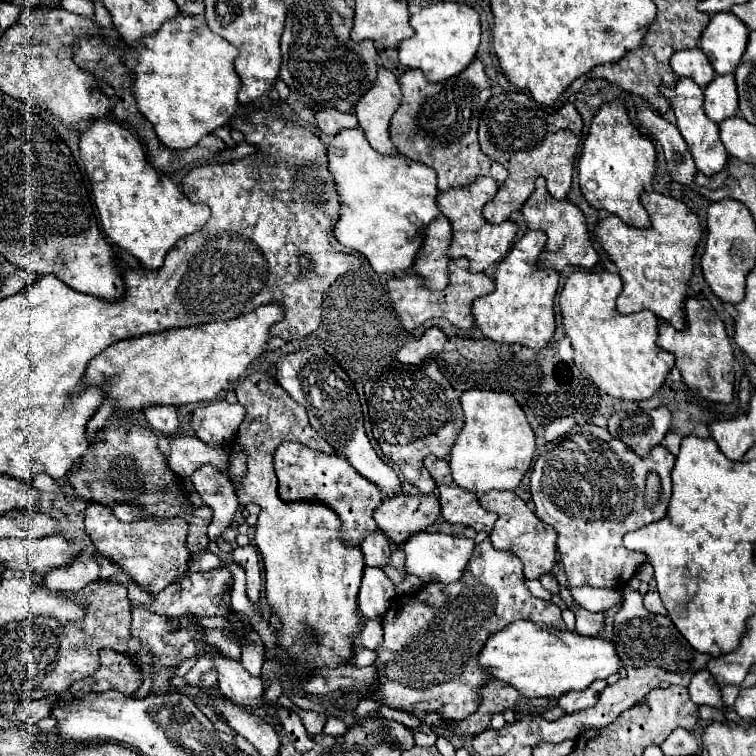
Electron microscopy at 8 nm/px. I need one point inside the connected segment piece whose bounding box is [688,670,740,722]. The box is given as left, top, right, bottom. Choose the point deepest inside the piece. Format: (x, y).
(703, 690)

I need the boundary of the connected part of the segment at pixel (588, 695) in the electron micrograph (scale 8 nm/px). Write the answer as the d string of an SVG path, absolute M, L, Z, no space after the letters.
M596 680L596 684L590 684L584 692L568 692L568 694L560 696L558 706L562 706L568 714L576 712L576 710L582 710L582 708L588 708L588 706L594 706L596 700L600 698L600 692L606 686L608 686L606 680Z

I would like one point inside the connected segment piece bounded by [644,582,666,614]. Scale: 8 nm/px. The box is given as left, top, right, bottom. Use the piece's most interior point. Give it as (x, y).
(652, 601)

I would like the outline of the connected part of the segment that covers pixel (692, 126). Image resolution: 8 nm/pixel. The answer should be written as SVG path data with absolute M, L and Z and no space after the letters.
M678 78L676 86L674 88L666 88L664 90L664 96L670 100L670 106L676 114L676 126L680 130L680 134L684 136L692 156L694 156L694 164L696 168L702 172L702 174L716 174L720 172L726 162L728 162L728 152L726 148L722 146L720 142L720 136L718 136L718 124L712 122L706 114L704 114L704 108L702 108L702 88L694 82L694 80L688 80L688 78Z

